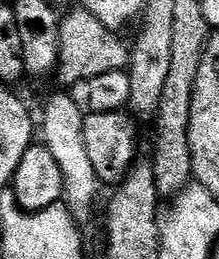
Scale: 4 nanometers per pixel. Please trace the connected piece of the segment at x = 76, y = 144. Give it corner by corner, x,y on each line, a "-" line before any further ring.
72,93
53,94
45,106
41,118
39,114
39,138
44,146
55,156
59,164
59,172
63,172
65,192
63,201
69,207
74,218
84,220
93,210
97,202
97,193
103,189
103,183
98,178
91,164
91,156
87,156
87,146
83,144
83,124
86,111
72,98

